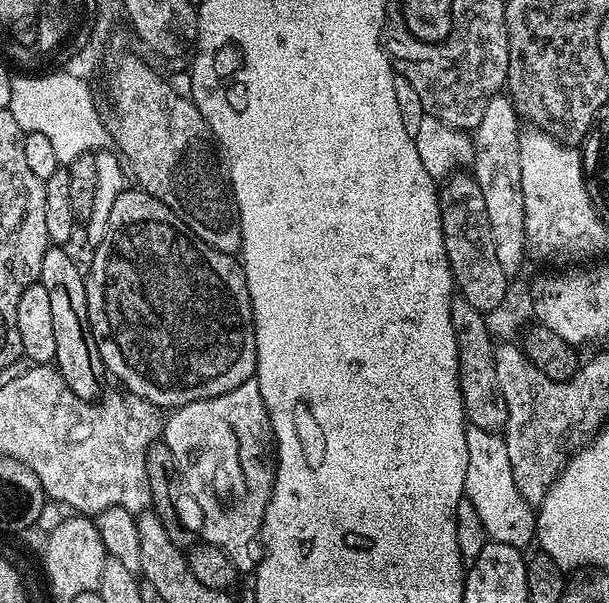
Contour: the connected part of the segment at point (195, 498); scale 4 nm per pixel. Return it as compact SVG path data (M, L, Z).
M248 381L237 385L229 393L221 393L212 399L193 401L184 407L174 408L166 416L161 427L161 439L172 451L175 463L182 475L182 486L187 487L193 502L203 514L203 535L206 542L213 544L229 557L236 572L254 572L257 566L256 546L263 530L265 509L271 500L275 484L275 436L271 430L271 419L267 416L265 401L261 397L258 382Z

